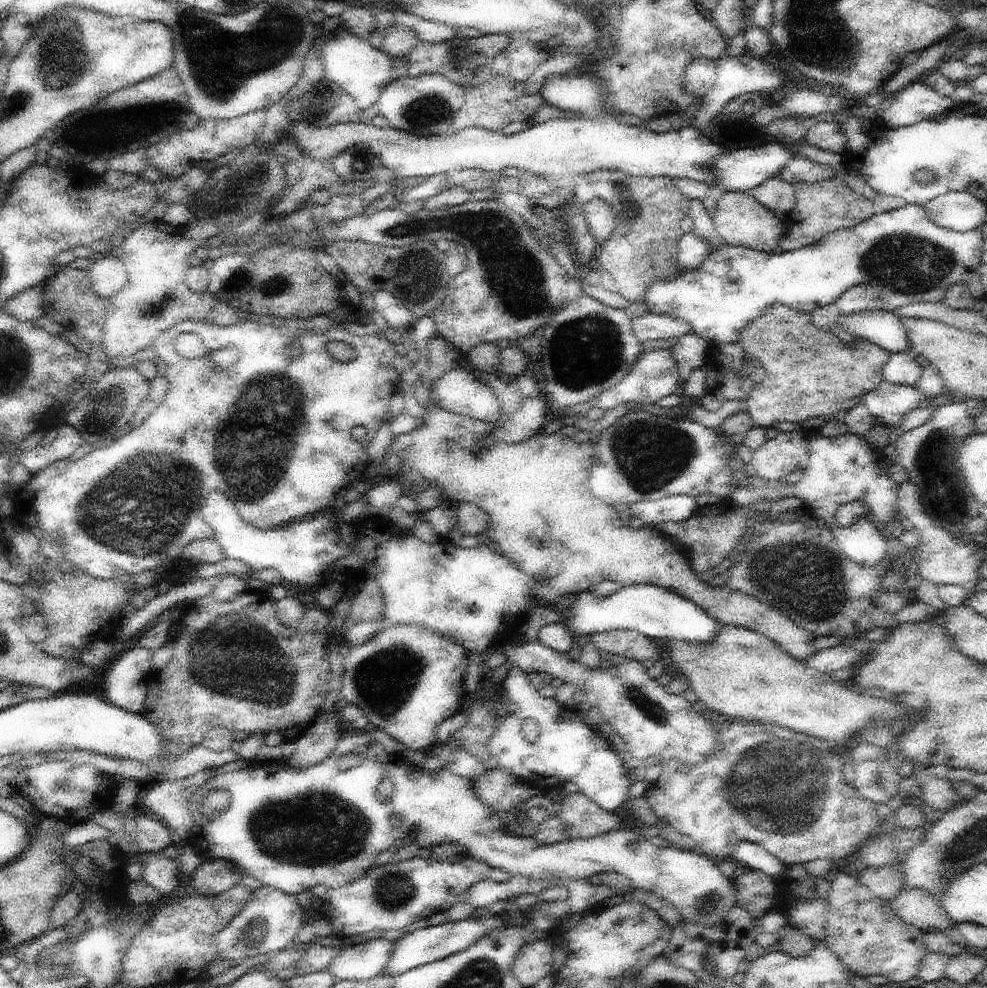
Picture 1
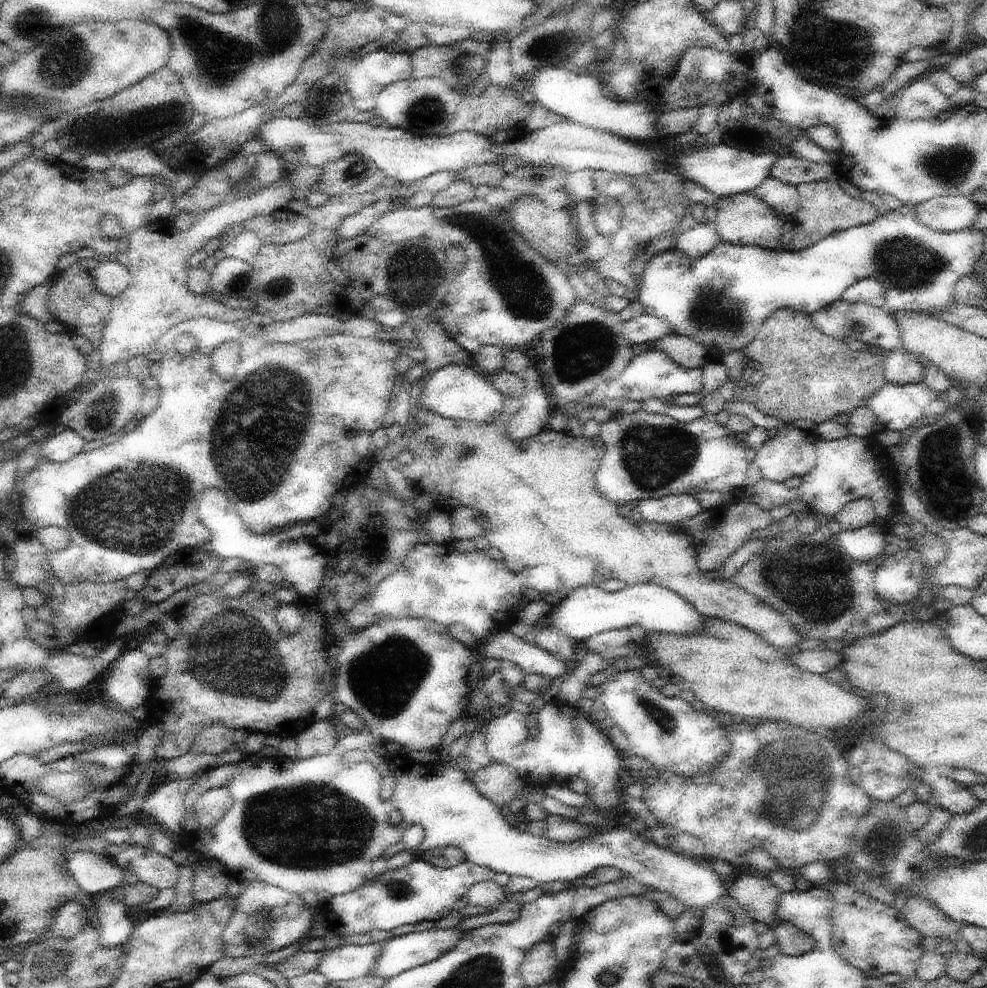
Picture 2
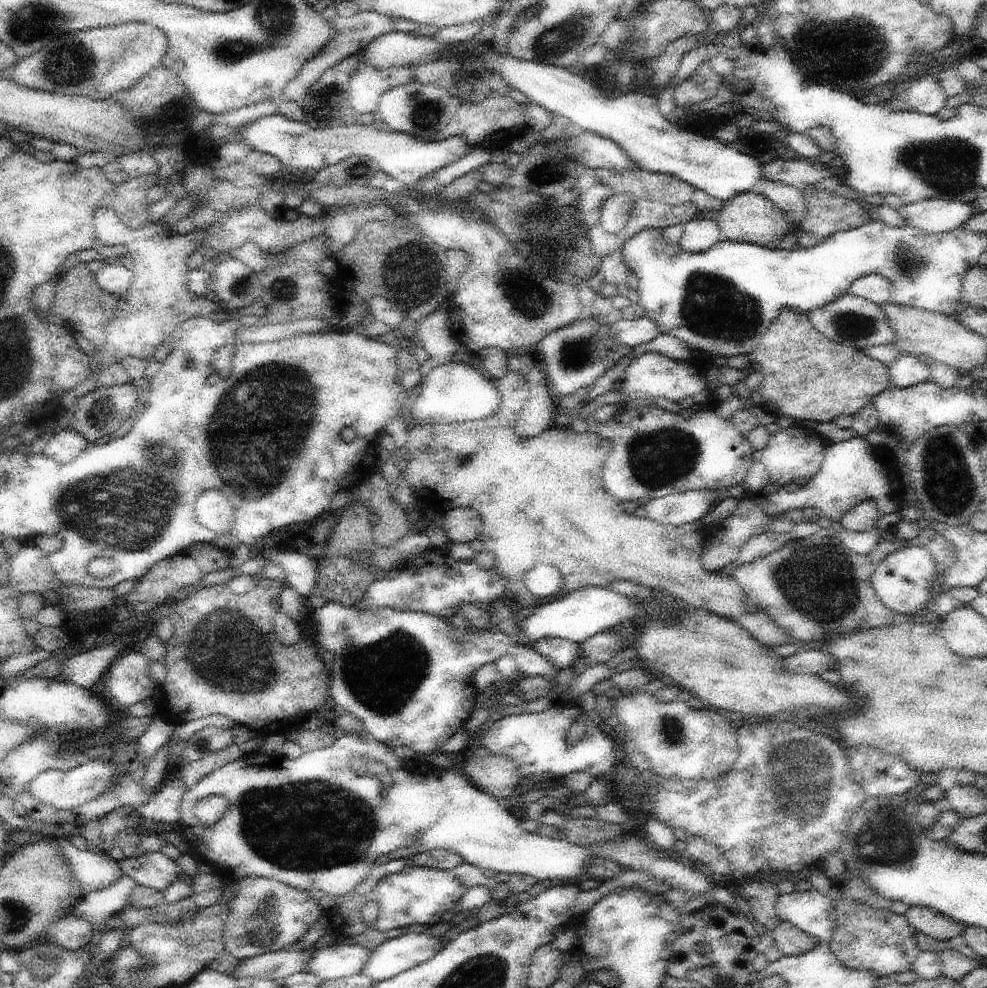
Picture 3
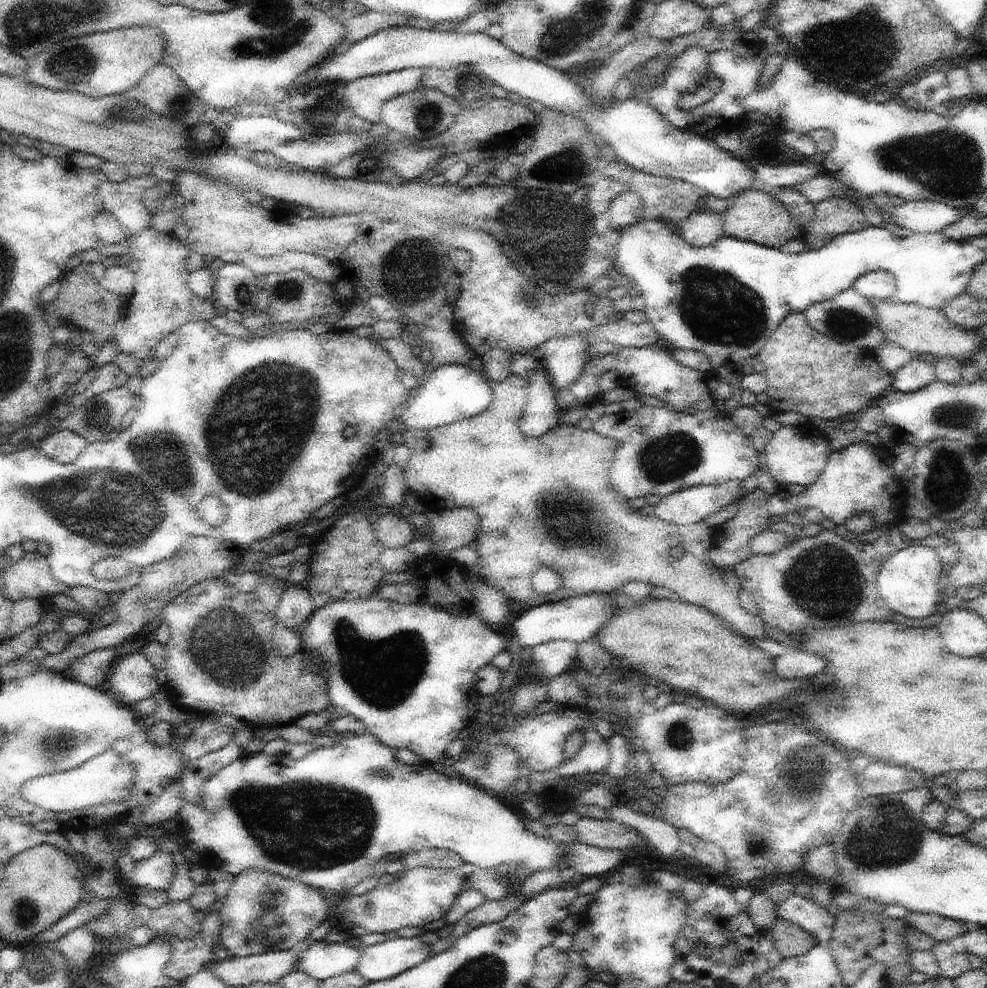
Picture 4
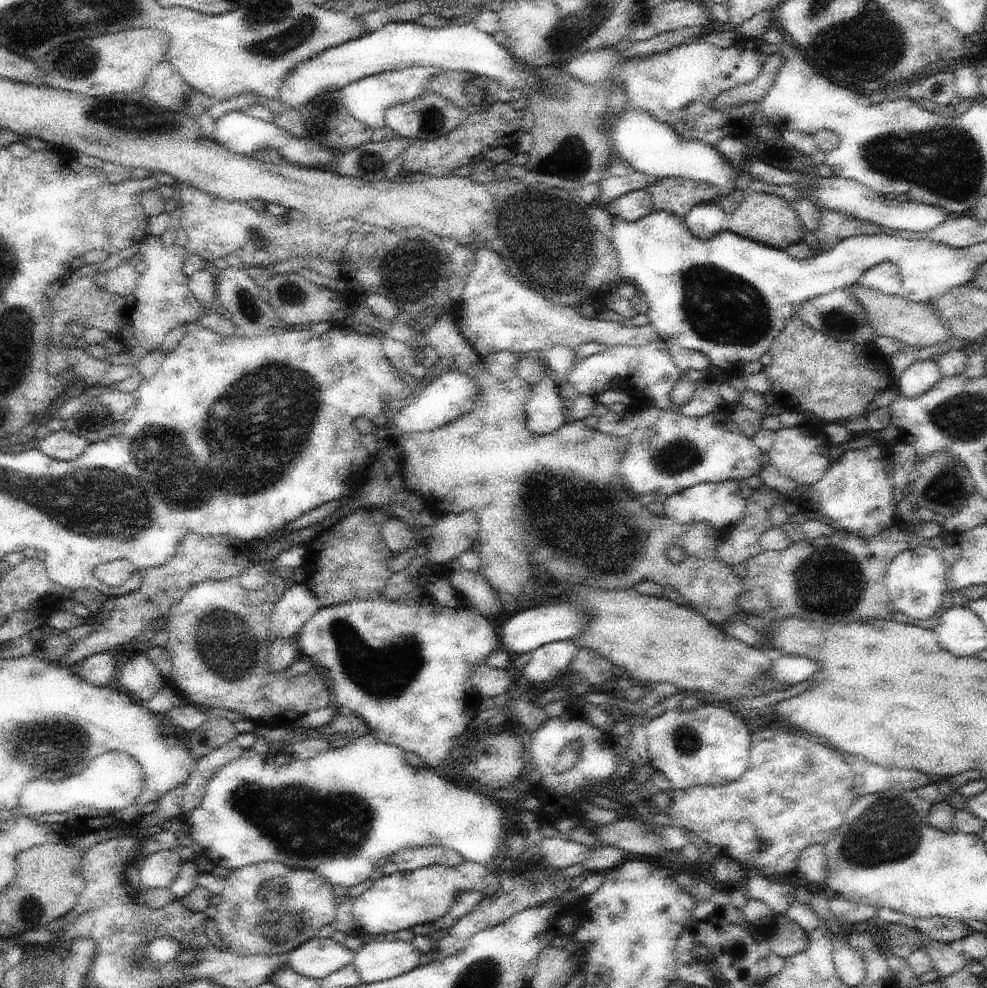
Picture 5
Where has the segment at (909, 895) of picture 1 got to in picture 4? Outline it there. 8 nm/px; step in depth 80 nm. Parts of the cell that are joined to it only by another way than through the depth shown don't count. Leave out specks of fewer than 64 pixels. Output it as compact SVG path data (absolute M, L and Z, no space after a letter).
M909 912L903 921L908 927L917 928L938 943L948 942L956 936L964 936L971 927L970 924L962 921L928 913Z

